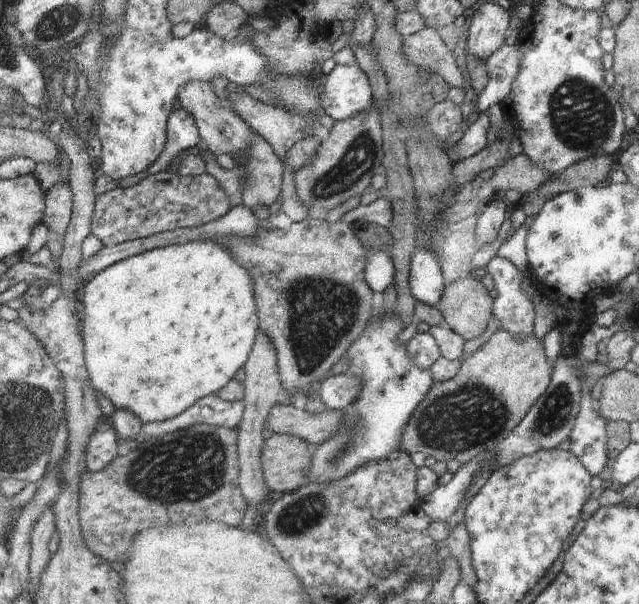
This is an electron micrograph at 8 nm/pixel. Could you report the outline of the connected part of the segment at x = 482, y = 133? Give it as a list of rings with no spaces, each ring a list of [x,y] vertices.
[[[490,111],[477,114],[471,127],[466,129],[465,136],[451,153],[453,161],[475,157],[489,146],[489,127],[491,127]]]

